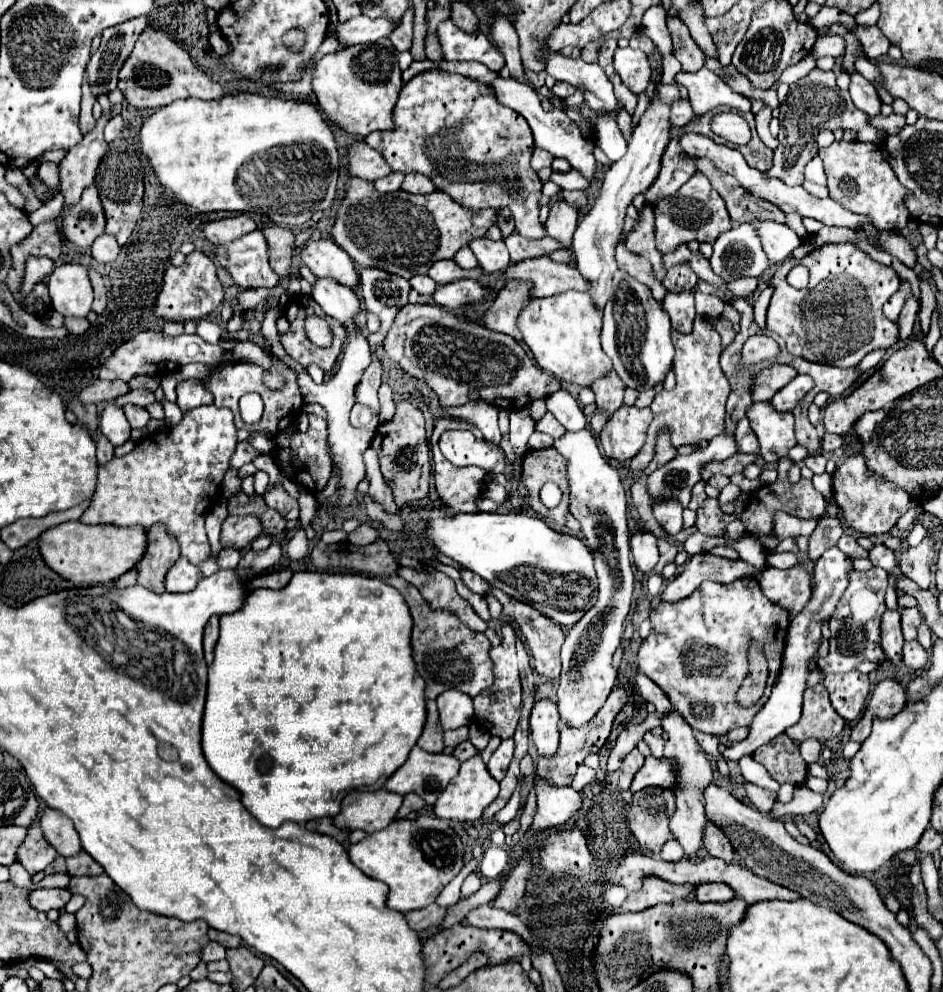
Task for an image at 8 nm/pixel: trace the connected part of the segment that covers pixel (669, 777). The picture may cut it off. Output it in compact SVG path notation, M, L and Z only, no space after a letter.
M652 754L646 756L646 762L642 770L636 774L630 790L638 792L650 786L660 786L660 788L670 788L676 790L676 770L678 762L674 758L654 758Z

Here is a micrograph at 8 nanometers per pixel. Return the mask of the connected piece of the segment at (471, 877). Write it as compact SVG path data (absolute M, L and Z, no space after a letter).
M472 872L472 874L468 874L468 878L464 880L464 884L462 884L462 898L464 896L468 896L468 894L472 894L472 892L476 892L481 887L480 878L478 878L478 874L476 872Z

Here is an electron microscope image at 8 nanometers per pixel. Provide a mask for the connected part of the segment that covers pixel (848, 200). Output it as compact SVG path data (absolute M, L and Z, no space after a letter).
M834 141L830 146L820 148L818 156L824 162L832 200L840 202L846 210L852 210L856 214L868 214L878 230L900 232L910 222L910 214L904 206L906 190L904 186L900 186L896 174L892 172L876 144Z

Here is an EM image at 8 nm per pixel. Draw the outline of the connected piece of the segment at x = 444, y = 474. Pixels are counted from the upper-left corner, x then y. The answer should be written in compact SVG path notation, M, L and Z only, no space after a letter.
M442 416L442 418L436 418L436 420L434 420L434 430L432 430L432 440L430 440L430 442L432 442L432 452L434 452L434 456L432 456L432 460L434 460L434 486L436 486L436 492L438 492L440 502L442 502L440 510L476 512L476 510L478 510L476 502L478 502L478 498L484 494L484 488L486 488L486 476L488 476L488 472L486 472L484 468L478 468L478 466L464 466L464 468L456 468L454 464L450 464L450 462L442 456L442 452L440 452L440 448L438 448L438 438L440 438L440 434L442 434L444 430L450 430L450 428L470 430L470 432L478 438L478 442L484 442L482 432L480 432L474 424L470 424L470 422L456 420L456 418L450 418L450 416Z

